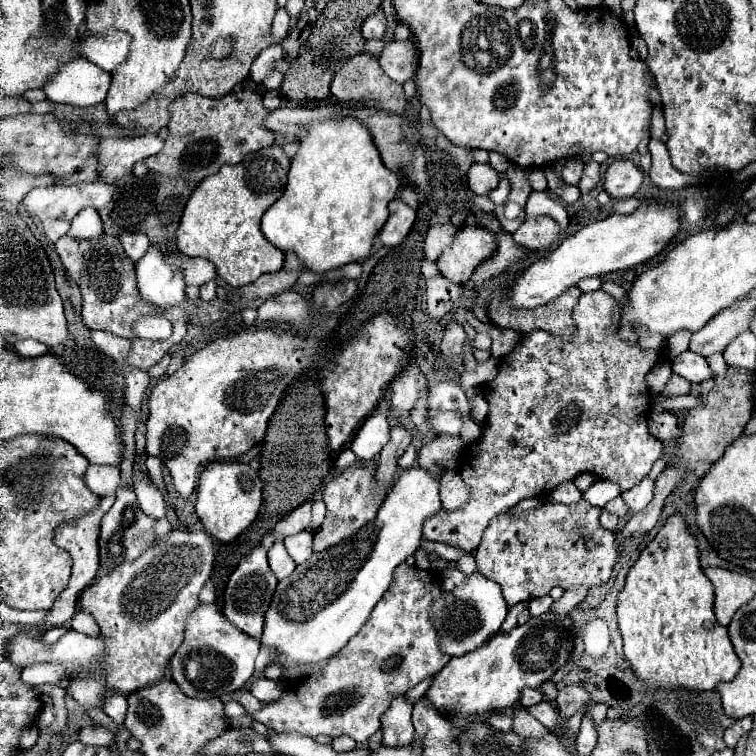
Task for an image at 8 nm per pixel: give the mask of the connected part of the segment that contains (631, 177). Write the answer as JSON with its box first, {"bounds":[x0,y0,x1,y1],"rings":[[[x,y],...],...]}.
{"bounds":[605,159,643,199],"rings":[[[615,159],[605,173],[605,191],[613,199],[633,197],[643,183],[643,173],[631,159]]]}

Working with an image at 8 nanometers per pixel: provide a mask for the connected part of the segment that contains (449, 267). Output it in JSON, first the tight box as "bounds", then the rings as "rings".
{"bounds":[437,225,497,285],"rings":[[[463,225],[449,249],[437,259],[443,277],[457,285],[465,285],[479,263],[493,257],[497,251],[497,235],[479,225]]]}

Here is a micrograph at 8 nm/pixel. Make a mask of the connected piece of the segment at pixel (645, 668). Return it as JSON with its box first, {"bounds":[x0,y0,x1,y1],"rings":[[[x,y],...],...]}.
{"bounds":[617,513,739,691],"rings":[[[683,513],[671,515],[663,527],[659,527],[655,539],[647,543],[639,559],[633,563],[625,577],[625,587],[617,597],[619,631],[623,635],[625,659],[635,669],[637,677],[649,687],[661,687],[661,679],[683,679],[681,685],[693,691],[715,689],[721,681],[729,681],[739,671],[739,657],[727,635],[727,627],[719,625],[713,613],[713,585],[705,577],[699,565],[697,539],[687,527]]]}

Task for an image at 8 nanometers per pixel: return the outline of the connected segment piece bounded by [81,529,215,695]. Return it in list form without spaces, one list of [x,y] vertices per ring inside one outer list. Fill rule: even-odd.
[[[173,529],[165,539],[157,539],[139,559],[119,565],[119,569],[109,571],[83,591],[81,609],[93,615],[103,637],[107,637],[107,685],[111,689],[127,695],[143,685],[151,685],[151,681],[163,679],[163,669],[183,641],[187,617],[199,607],[199,593],[213,569],[213,557],[215,547],[209,533]]]

